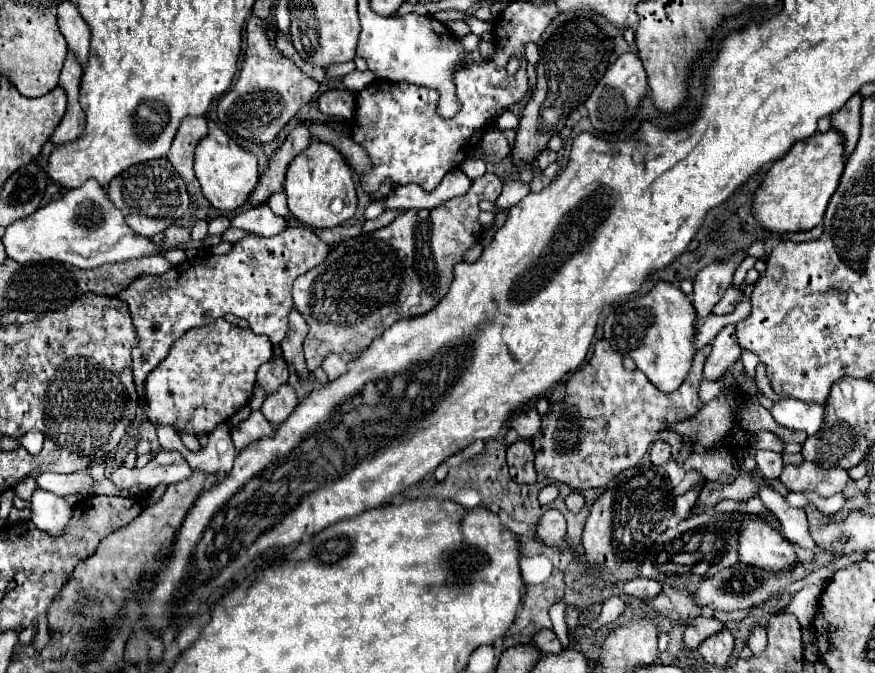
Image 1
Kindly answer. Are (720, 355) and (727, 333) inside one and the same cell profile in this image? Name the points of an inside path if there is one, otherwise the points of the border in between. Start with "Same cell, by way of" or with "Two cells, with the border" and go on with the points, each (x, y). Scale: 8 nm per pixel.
Same cell, by way of (721, 343)

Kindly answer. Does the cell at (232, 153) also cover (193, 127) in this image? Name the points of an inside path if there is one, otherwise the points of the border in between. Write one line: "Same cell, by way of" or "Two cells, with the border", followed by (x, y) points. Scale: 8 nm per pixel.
Two cells, with the border (196, 183), (194, 152), (199, 141), (208, 133), (207, 119)

